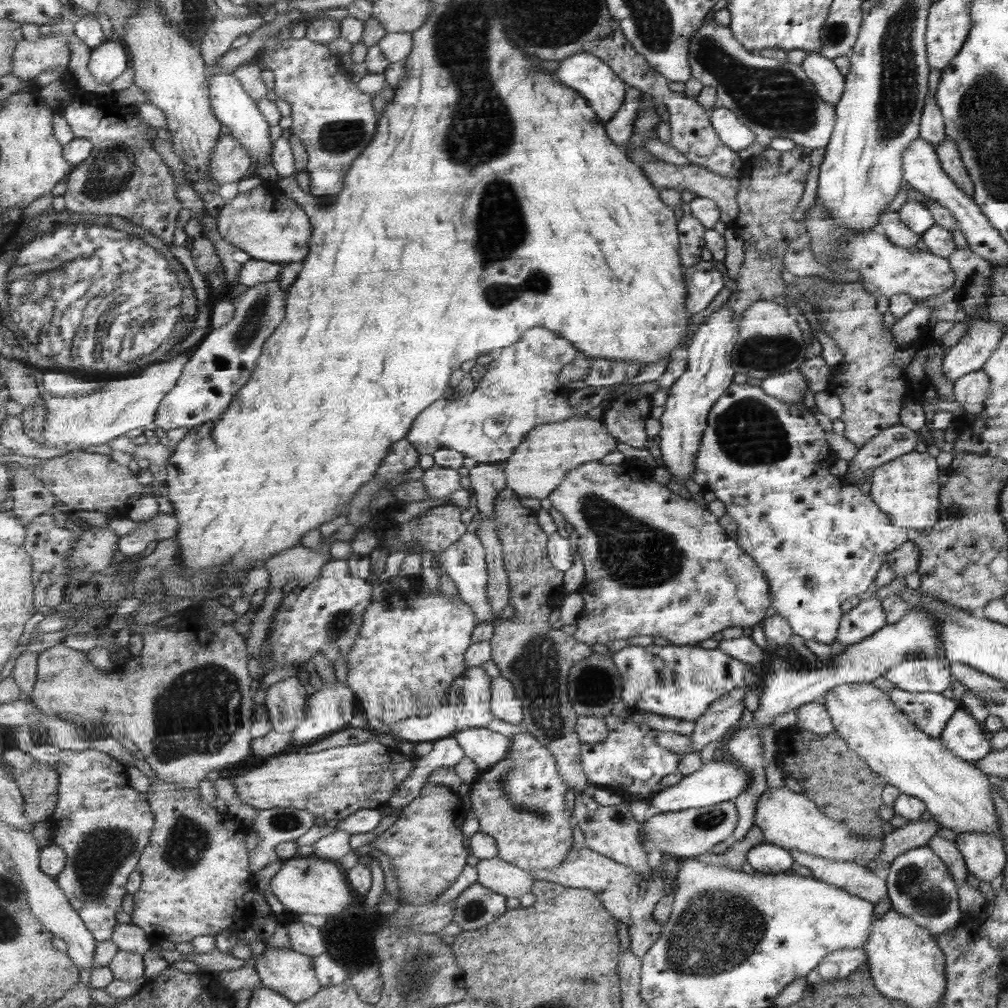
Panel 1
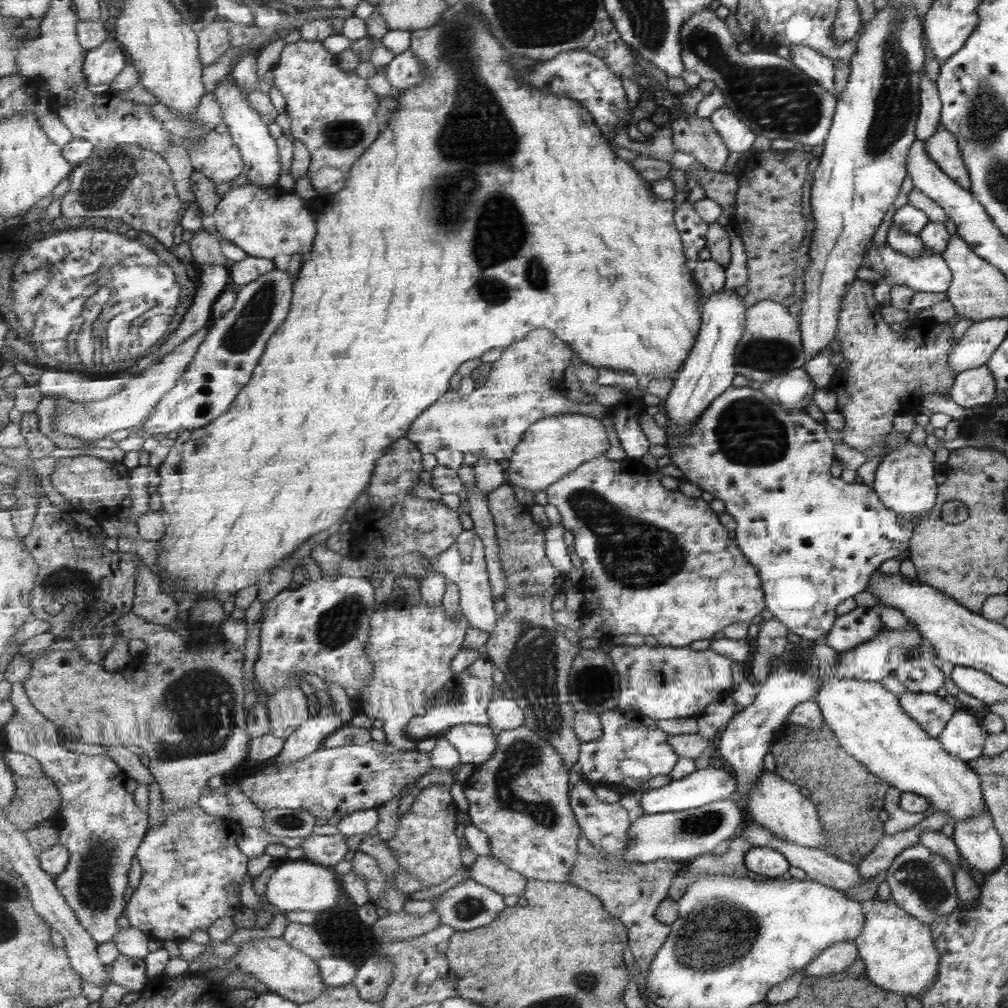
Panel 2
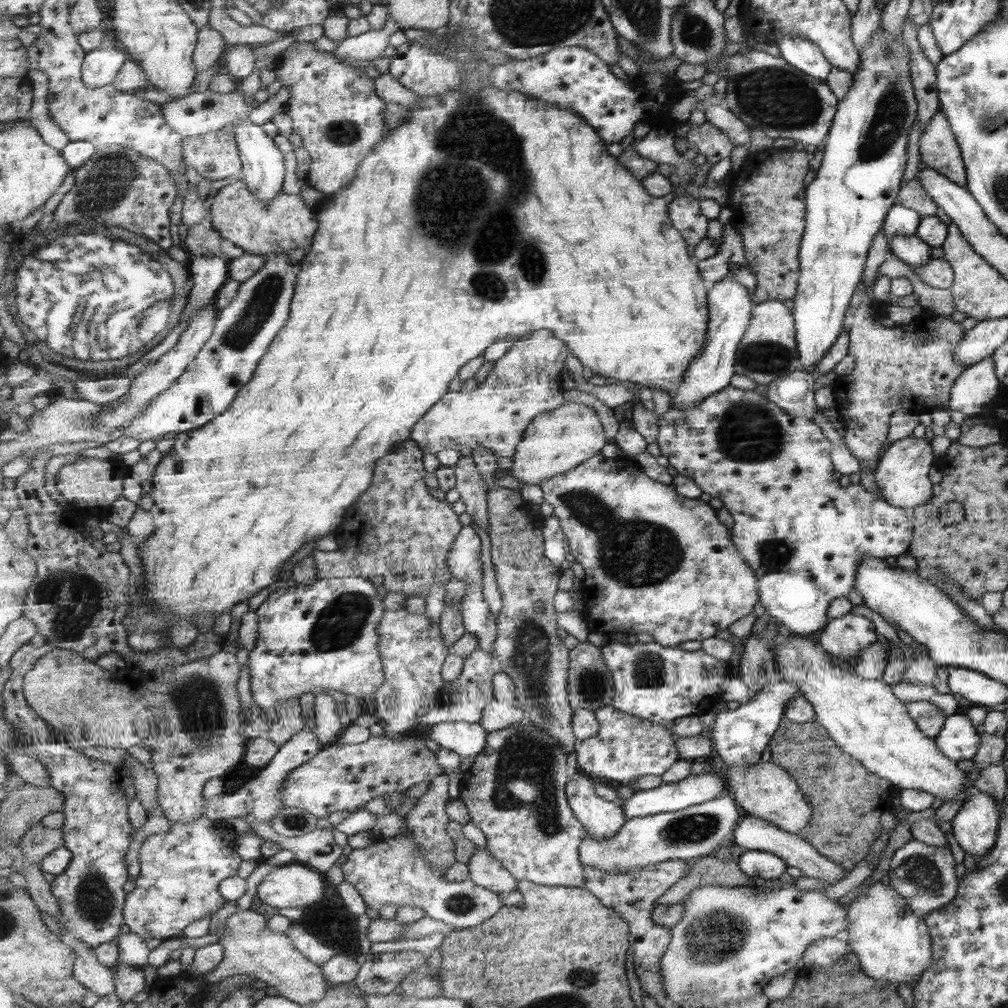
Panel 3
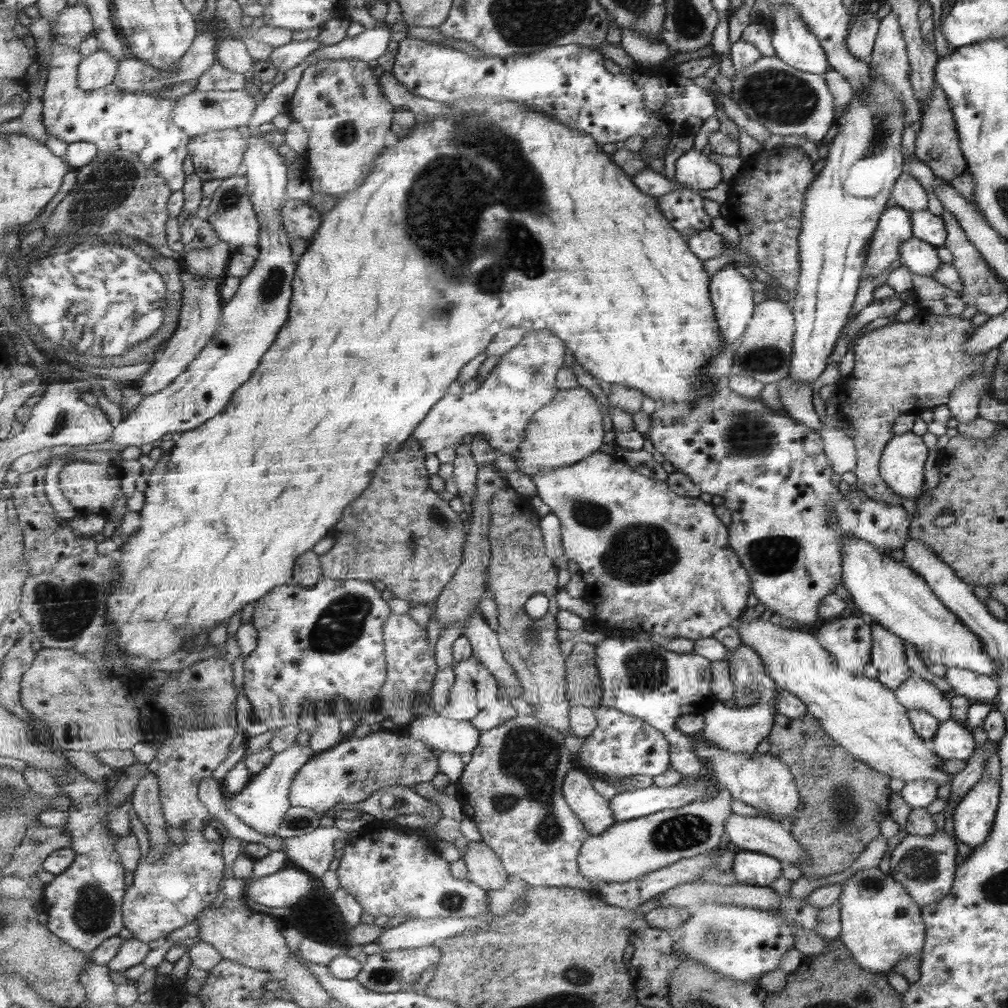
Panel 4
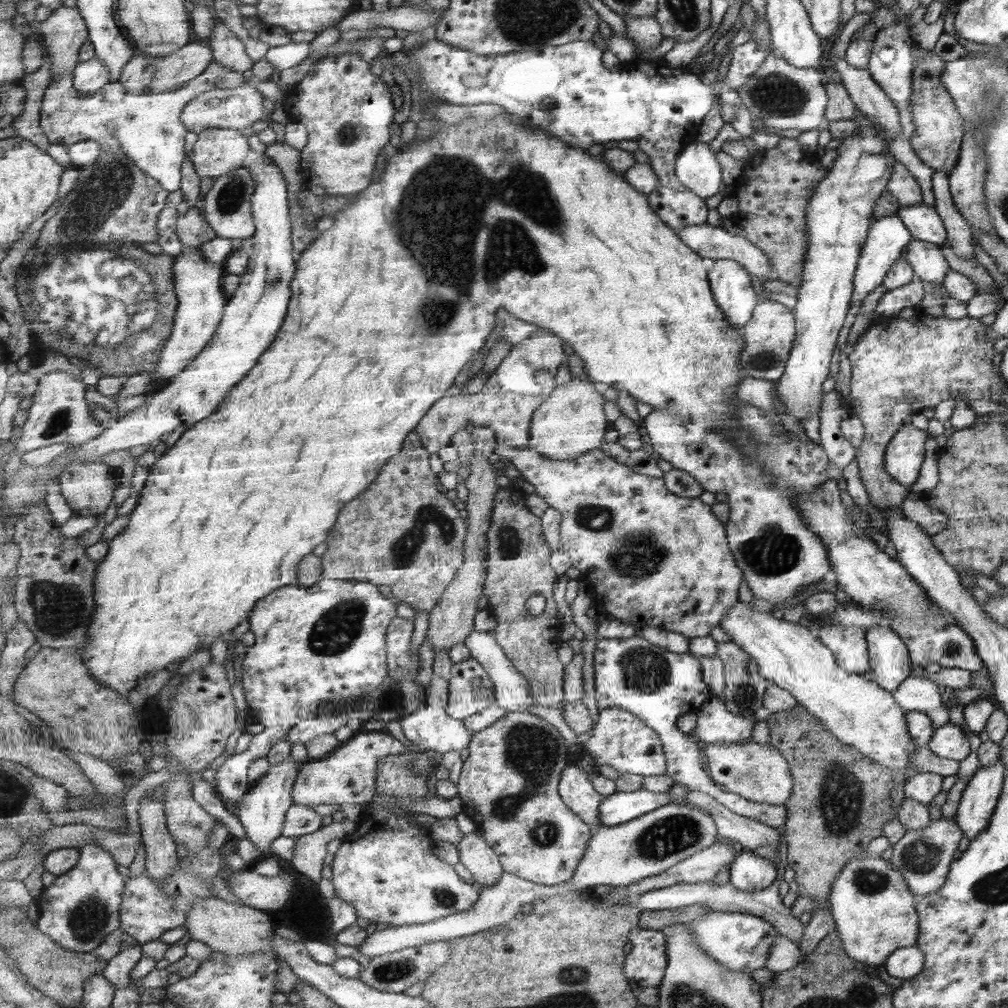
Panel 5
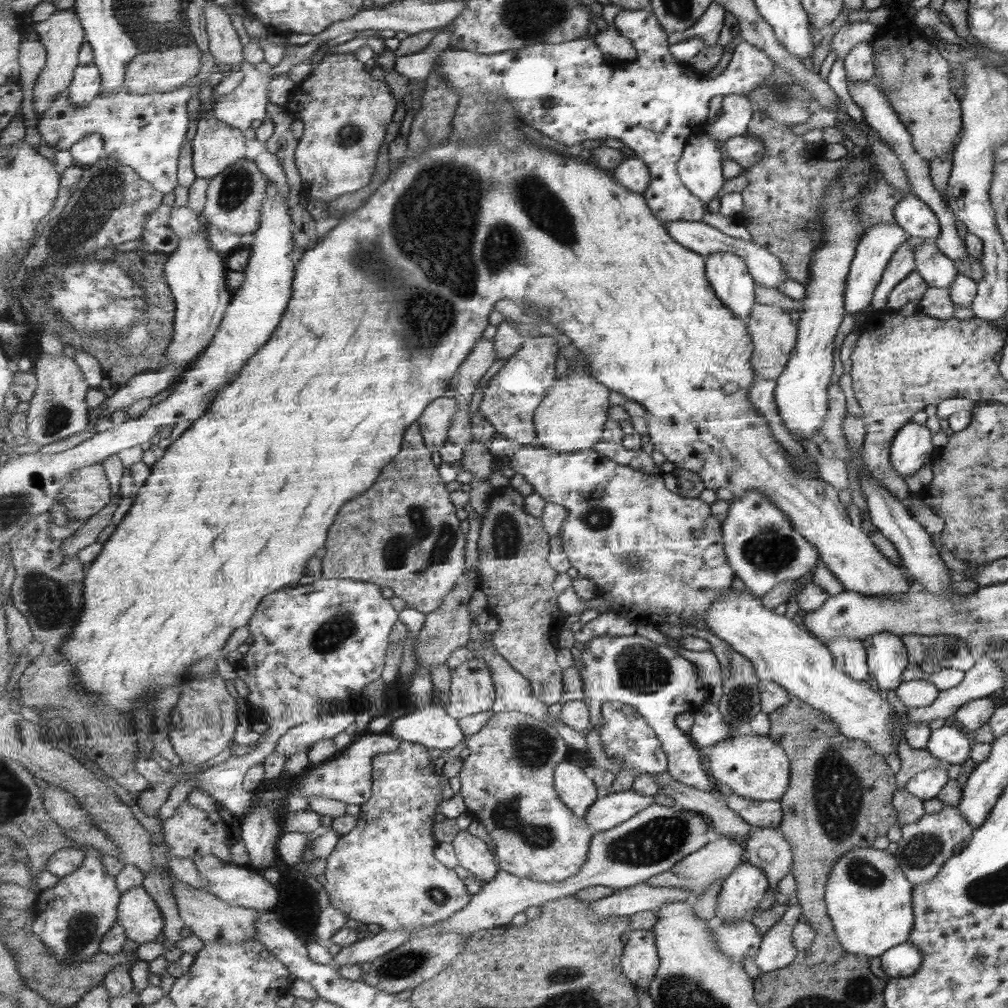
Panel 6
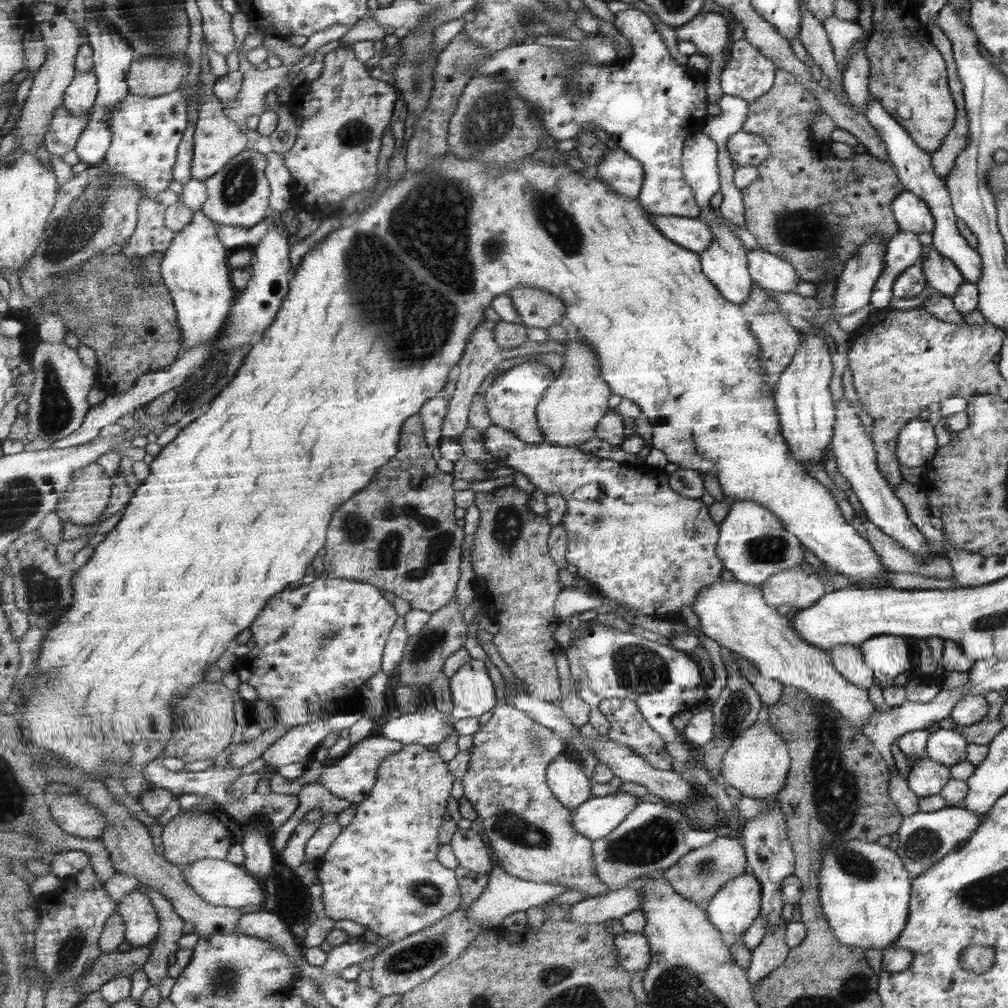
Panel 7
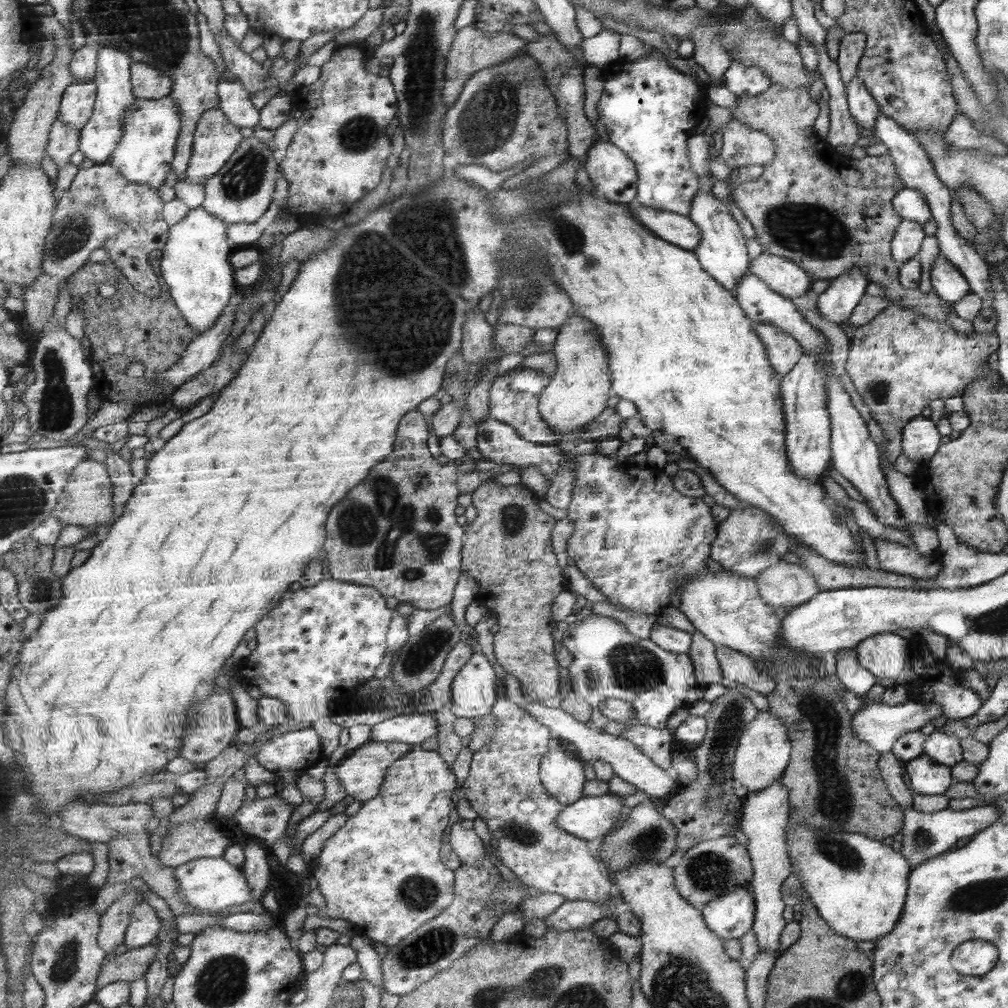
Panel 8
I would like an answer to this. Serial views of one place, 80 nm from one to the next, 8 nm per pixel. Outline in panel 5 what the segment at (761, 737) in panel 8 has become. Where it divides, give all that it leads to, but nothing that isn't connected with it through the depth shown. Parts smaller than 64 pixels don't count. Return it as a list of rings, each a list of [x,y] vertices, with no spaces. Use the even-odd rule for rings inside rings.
[[[749,739],[736,743],[711,744],[703,749],[712,779],[727,791],[746,800],[784,806],[792,793],[792,775],[783,751],[771,743],[761,745]]]

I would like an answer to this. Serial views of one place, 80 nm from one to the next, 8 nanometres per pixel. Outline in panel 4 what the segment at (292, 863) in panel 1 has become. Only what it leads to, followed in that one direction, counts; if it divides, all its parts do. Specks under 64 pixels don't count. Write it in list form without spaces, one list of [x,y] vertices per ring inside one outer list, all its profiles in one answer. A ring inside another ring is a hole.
[[[298,867],[281,868],[276,873],[256,878],[246,879],[246,897],[257,903],[257,905],[268,906],[269,908],[286,908],[300,902],[303,896],[313,894],[313,876],[302,871]]]

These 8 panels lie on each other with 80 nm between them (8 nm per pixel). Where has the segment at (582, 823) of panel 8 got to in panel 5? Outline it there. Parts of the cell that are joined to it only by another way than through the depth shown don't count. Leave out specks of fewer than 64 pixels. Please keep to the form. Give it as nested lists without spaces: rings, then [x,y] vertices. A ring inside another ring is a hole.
[[[642,788],[631,792],[617,791],[600,802],[600,822],[602,826],[625,824],[669,803],[667,792],[653,793]]]

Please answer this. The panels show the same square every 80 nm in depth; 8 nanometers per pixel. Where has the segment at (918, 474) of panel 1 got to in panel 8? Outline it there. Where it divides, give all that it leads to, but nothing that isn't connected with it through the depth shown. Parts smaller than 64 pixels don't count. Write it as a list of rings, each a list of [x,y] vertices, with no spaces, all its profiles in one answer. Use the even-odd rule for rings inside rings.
[[[919,415],[904,427],[901,453],[917,464],[926,462],[936,455],[942,445],[940,440],[936,424],[929,417]]]

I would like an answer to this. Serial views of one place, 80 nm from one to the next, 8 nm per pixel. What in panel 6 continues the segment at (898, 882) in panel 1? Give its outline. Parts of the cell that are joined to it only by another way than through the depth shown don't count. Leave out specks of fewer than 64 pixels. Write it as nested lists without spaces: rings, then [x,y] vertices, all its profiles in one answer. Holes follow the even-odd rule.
[[[944,806],[937,814],[924,814],[911,824],[902,825],[902,837],[896,842],[897,848],[894,855],[912,887],[931,882],[930,878],[936,875],[943,862],[950,857],[951,850],[955,850],[955,846],[961,844],[963,840],[969,840],[972,836],[972,829],[958,808],[950,806]]]

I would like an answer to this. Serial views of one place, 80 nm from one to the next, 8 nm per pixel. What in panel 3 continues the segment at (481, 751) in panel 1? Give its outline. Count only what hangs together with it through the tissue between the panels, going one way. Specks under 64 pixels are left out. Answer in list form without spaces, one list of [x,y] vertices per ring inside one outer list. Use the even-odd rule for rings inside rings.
[[[454,721],[434,724],[419,730],[419,734],[423,738],[434,740],[442,748],[457,752],[462,758],[476,758],[487,744],[489,732],[480,722]]]

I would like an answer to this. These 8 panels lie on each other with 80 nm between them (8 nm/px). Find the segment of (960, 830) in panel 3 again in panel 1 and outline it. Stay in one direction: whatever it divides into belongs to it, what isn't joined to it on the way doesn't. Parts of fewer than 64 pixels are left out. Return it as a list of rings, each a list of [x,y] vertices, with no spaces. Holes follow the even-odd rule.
[[[977,831],[962,832],[956,835],[954,843],[964,858],[966,869],[979,882],[1000,880],[1007,855],[999,837]]]

